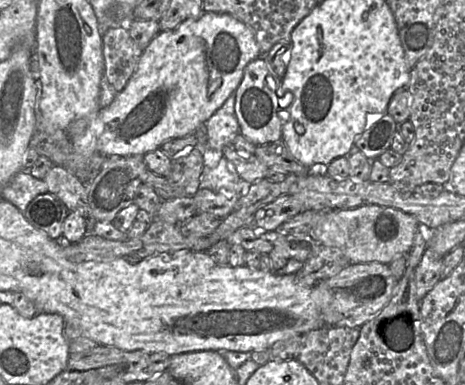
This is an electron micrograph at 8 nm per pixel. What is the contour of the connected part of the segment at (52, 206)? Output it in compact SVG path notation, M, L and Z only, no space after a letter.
M48 192L35 197L24 211L24 216L35 228L43 231L49 238L59 241L69 212L57 196Z

